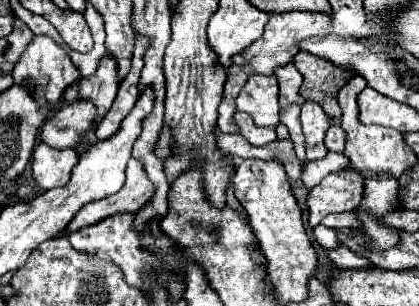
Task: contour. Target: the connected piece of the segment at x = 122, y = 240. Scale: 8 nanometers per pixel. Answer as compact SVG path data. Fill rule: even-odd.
M118 214L116 218L104 218L104 220L96 222L96 226L86 226L84 230L72 232L68 236L68 240L76 250L96 254L98 258L120 266L126 282L130 282L130 286L142 290L143 282L140 274L144 272L144 266L152 266L152 270L156 270L156 274L166 274L166 270L162 268L160 260L152 258L150 254L144 254L144 246L140 246L140 238L136 238L136 230L132 230L132 218L134 216L136 214Z

